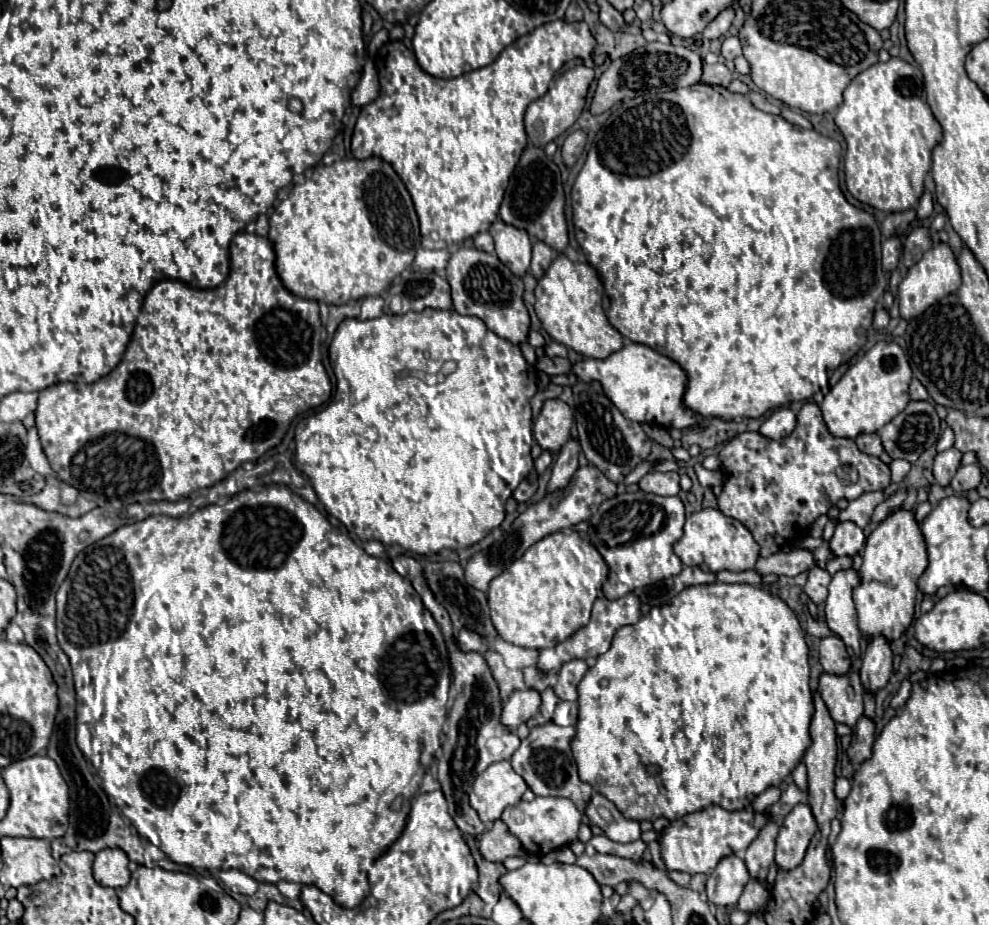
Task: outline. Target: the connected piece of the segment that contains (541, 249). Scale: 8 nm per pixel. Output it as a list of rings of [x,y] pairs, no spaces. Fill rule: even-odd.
[[[536,240],[532,244],[532,264],[530,264],[530,270],[532,270],[536,280],[538,280],[538,276],[542,276],[542,272],[546,272],[546,268],[550,266],[550,260],[554,260],[554,256],[556,256],[556,250],[550,248],[546,242]]]

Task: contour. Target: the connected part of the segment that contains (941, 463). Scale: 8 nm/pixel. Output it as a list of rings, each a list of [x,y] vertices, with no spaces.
[[[948,448],[940,454],[936,454],[936,460],[934,460],[934,478],[940,486],[948,486],[954,472],[958,470],[960,466],[960,460],[962,460],[962,452],[956,450],[956,448]]]

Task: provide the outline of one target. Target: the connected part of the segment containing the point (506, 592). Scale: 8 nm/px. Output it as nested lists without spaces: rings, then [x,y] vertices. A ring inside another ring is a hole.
[[[576,530],[554,532],[530,546],[522,558],[490,582],[492,624],[506,642],[534,650],[552,648],[588,624],[594,600],[602,596],[606,576],[606,562]]]

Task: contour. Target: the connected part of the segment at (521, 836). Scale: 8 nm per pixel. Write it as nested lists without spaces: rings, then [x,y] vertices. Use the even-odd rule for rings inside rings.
[[[536,796],[532,802],[522,800],[516,806],[508,806],[502,812],[500,820],[508,826],[510,834],[514,834],[520,840],[522,848],[528,854],[534,854],[534,856],[544,856],[554,848],[560,848],[560,846],[566,846],[566,844],[578,840],[580,812],[568,798],[550,798],[550,796],[542,798],[542,796]]]

